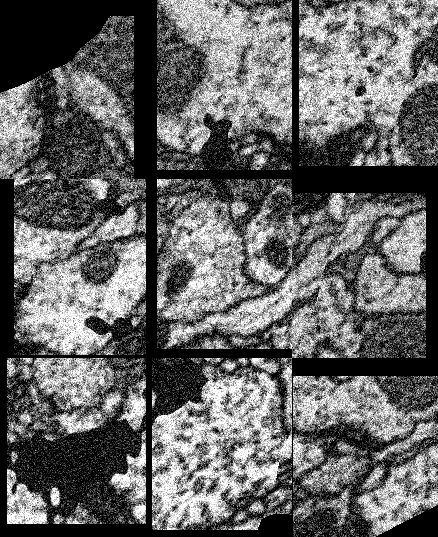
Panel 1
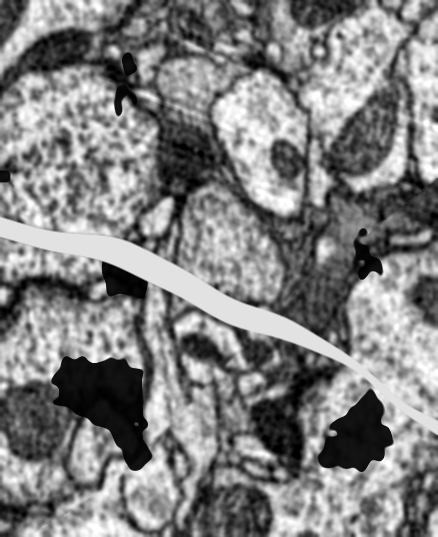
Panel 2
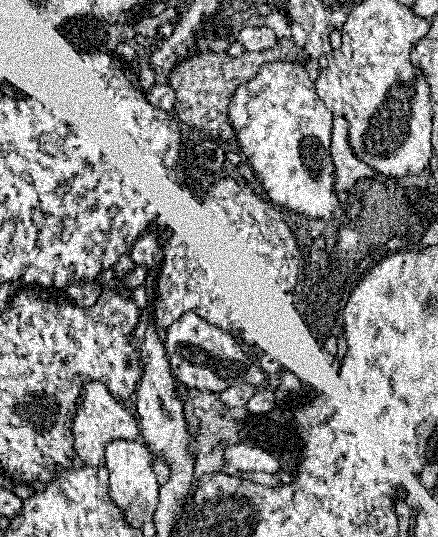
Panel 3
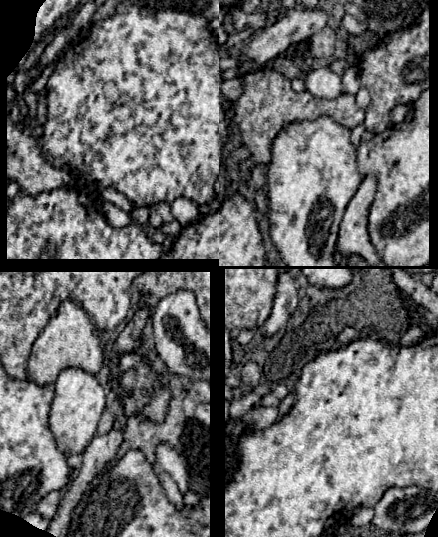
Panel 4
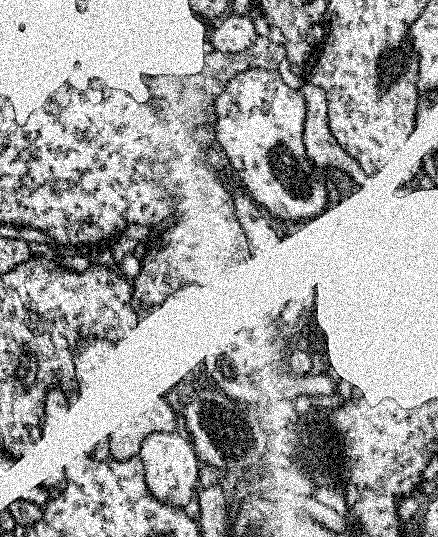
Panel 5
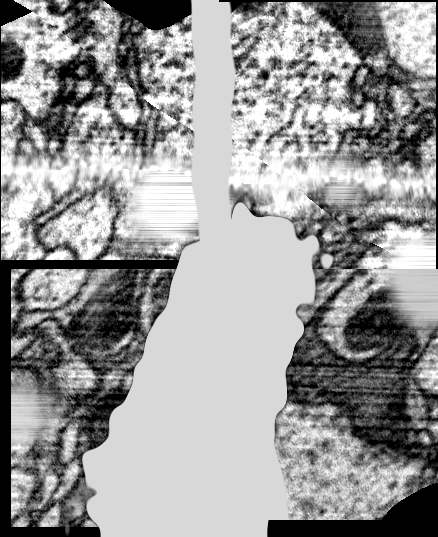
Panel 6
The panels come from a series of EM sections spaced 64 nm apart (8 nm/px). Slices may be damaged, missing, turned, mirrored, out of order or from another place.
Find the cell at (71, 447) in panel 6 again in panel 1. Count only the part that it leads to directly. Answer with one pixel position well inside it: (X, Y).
(337, 201)

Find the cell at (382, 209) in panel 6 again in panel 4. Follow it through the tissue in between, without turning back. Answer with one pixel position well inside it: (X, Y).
(267, 106)

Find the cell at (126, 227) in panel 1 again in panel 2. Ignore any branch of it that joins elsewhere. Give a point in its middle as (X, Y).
(321, 183)

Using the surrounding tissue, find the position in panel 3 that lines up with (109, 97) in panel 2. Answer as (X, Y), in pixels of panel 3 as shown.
(123, 94)

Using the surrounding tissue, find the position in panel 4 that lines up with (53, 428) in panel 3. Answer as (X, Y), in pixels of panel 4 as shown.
(13, 337)

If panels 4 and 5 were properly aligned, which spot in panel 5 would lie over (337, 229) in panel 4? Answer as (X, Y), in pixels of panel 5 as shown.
(301, 153)

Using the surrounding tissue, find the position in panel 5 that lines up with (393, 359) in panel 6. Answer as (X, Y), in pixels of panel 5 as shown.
(347, 185)

